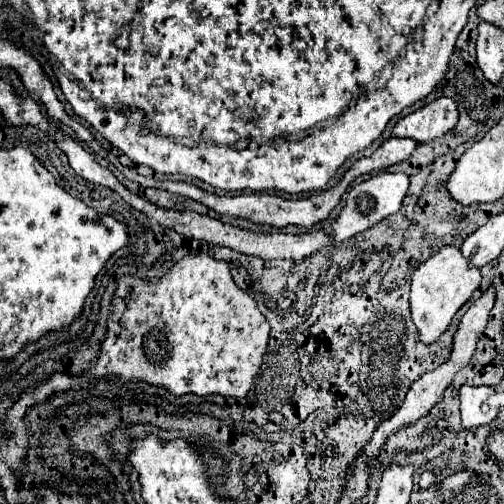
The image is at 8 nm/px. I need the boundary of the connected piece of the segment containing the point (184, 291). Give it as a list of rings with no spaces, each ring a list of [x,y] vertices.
[[[187,254],[157,280],[135,276],[123,276],[119,280],[107,318],[107,334],[93,360],[93,378],[115,376],[125,382],[143,380],[167,386],[177,396],[187,392],[199,396],[215,392],[243,398],[261,368],[267,340],[269,322],[259,312],[255,300],[233,282],[229,266],[209,254]]]

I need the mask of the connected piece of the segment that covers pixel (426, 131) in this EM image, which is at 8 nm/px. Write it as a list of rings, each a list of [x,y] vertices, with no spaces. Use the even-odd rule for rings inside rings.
[[[437,98],[431,104],[403,116],[395,128],[393,138],[413,138],[417,142],[431,142],[453,130],[457,124],[457,104],[451,98]]]

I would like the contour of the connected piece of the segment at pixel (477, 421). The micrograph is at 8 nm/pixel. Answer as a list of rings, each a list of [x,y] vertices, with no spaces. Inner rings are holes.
[[[461,386],[461,420],[465,430],[491,424],[497,418],[497,410],[489,406],[489,398],[495,394],[493,386]]]

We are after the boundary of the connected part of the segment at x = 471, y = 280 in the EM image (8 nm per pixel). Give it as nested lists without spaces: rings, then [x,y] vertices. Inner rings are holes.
[[[443,246],[427,262],[419,264],[411,276],[411,318],[419,330],[419,338],[425,344],[435,342],[451,324],[455,312],[471,298],[471,294],[481,284],[479,268],[469,266],[461,250],[455,246]]]

